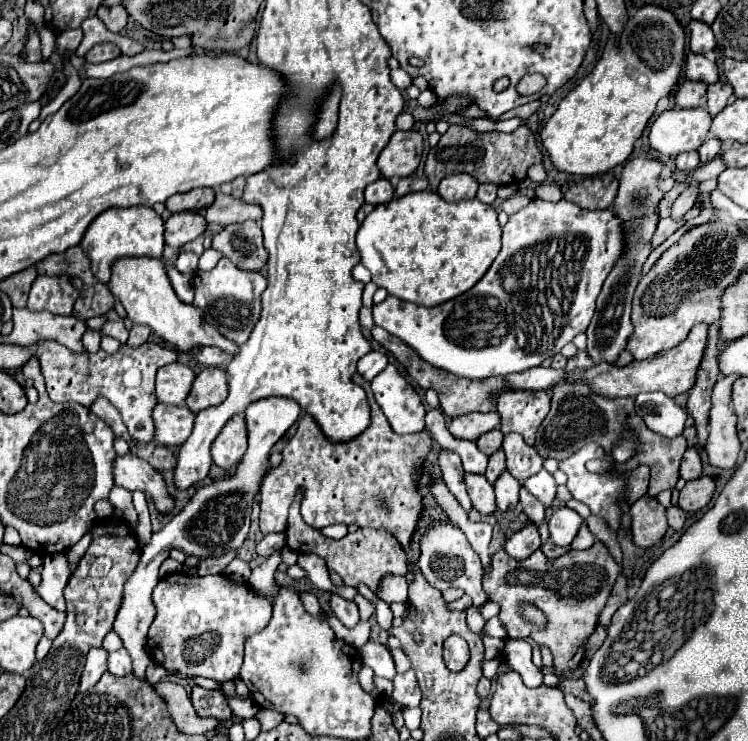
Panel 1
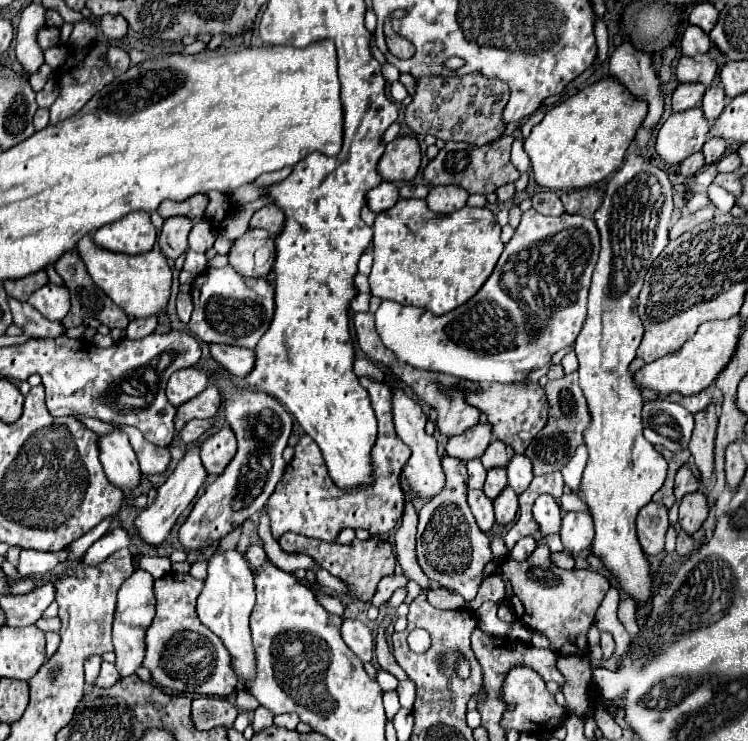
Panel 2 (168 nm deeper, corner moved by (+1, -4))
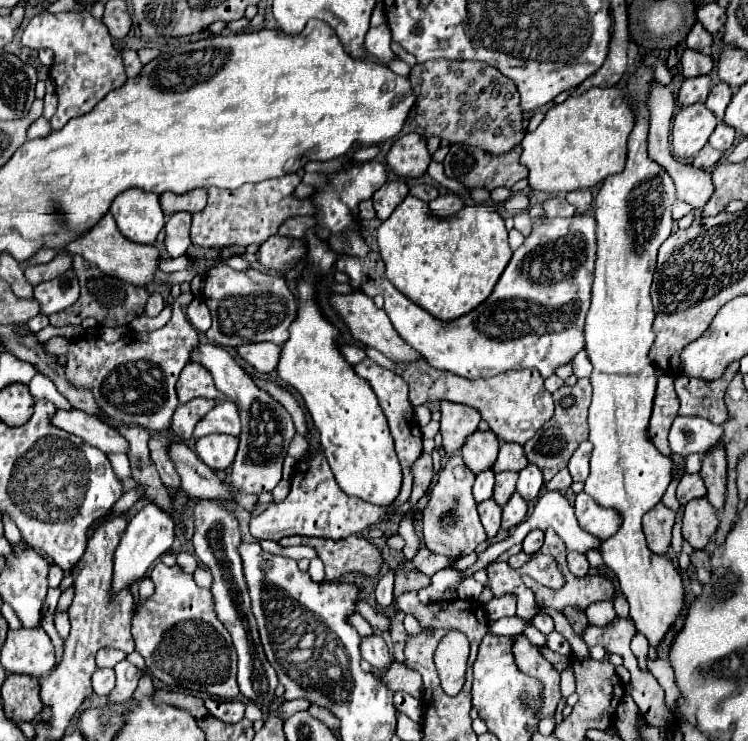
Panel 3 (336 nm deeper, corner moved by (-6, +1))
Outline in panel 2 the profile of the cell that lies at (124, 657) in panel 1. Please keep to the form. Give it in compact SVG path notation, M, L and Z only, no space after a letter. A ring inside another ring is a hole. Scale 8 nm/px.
M103 662L103 664L101 664L101 674L97 676L95 686L99 686L99 688L109 688L109 686L113 686L117 680L119 680L119 674L117 674L115 666L109 664L109 662Z

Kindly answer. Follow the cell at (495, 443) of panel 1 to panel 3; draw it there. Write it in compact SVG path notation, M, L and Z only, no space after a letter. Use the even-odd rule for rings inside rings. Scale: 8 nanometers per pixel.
M504 443L500 447L498 459L494 463L494 473L502 473L502 471L520 471L528 465L528 459L524 455L522 445L518 443Z

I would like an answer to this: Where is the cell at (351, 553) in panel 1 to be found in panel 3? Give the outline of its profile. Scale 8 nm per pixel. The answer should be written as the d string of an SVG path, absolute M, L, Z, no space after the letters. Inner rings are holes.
M290 535L278 541L280 545L310 545L318 551L318 557L324 563L326 579L338 581L342 575L360 573L366 577L376 577L384 557L376 545L366 541L362 535L352 535L346 539L316 539L316 537L302 537Z

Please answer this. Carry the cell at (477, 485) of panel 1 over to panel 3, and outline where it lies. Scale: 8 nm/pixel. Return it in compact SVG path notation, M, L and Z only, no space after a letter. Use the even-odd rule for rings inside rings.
M486 499L486 501L478 503L478 513L480 513L480 521L482 521L488 537L494 537L500 529L502 507L498 503L494 503L492 499Z

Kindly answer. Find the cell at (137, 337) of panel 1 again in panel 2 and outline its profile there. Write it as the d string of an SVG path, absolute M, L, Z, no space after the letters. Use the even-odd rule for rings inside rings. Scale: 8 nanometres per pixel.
M149 316L149 318L135 318L129 322L127 326L127 338L131 340L139 340L139 338L145 338L147 334L151 334L157 326L157 316Z

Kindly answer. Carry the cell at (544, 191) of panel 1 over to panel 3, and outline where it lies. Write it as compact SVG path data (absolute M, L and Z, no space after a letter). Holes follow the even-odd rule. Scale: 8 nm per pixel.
M556 195L542 203L546 217L574 217L574 207L564 199L564 195Z

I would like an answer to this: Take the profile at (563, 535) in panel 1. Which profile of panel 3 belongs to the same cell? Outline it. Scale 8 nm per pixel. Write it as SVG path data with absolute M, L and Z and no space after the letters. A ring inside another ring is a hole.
M584 491L576 495L574 511L582 529L594 533L594 537L598 537L600 541L606 541L608 537L612 537L618 531L618 525L622 523L616 511L598 507Z

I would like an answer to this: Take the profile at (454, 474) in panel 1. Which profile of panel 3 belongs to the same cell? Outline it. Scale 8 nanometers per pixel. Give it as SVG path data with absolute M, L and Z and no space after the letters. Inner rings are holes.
M456 453L440 471L436 485L432 483L432 493L430 493L430 503L424 509L424 541L426 547L432 553L444 555L452 561L466 557L476 551L476 547L486 541L486 531L482 529L478 511L476 511L476 501L472 497L472 485L474 485L474 473L466 469L460 453Z

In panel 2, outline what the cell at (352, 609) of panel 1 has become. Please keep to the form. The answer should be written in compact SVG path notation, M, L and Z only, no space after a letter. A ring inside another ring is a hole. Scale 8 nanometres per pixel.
M343 620L341 634L345 644L353 650L353 654L361 662L369 662L373 658L373 636L371 630L357 620Z

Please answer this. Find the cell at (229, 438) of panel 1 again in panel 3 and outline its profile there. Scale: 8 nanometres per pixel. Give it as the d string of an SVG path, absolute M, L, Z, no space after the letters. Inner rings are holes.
M206 435L196 441L198 457L214 471L224 471L232 465L238 449L238 437Z

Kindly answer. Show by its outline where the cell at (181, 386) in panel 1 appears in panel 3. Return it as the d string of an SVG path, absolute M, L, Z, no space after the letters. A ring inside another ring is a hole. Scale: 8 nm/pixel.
M190 361L184 367L184 371L180 373L180 379L176 383L176 391L178 391L180 403L186 403L194 397L206 397L206 399L216 399L216 401L224 399L224 395L214 387L210 373L194 361Z

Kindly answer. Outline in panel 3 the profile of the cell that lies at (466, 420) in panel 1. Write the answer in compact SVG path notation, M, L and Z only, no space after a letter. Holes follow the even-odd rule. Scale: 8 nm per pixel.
M488 429L488 431L474 431L462 445L460 453L464 457L466 467L472 469L474 473L480 473L494 465L498 449L500 449L498 437Z

